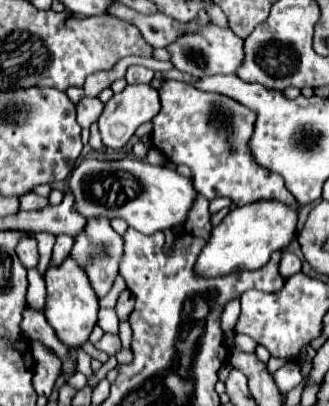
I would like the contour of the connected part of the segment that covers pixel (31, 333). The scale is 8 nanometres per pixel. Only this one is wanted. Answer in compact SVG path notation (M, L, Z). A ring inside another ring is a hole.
M26 307L24 313L22 313L22 323L20 323L20 327L22 327L22 333L24 333L28 339L32 339L32 341L42 341L46 347L54 349L56 355L62 359L64 375L66 375L66 377L72 375L74 363L68 359L68 347L58 341L58 337L54 335L52 327L46 323L46 319L44 319L44 315L42 315L40 311L34 311L34 309Z

